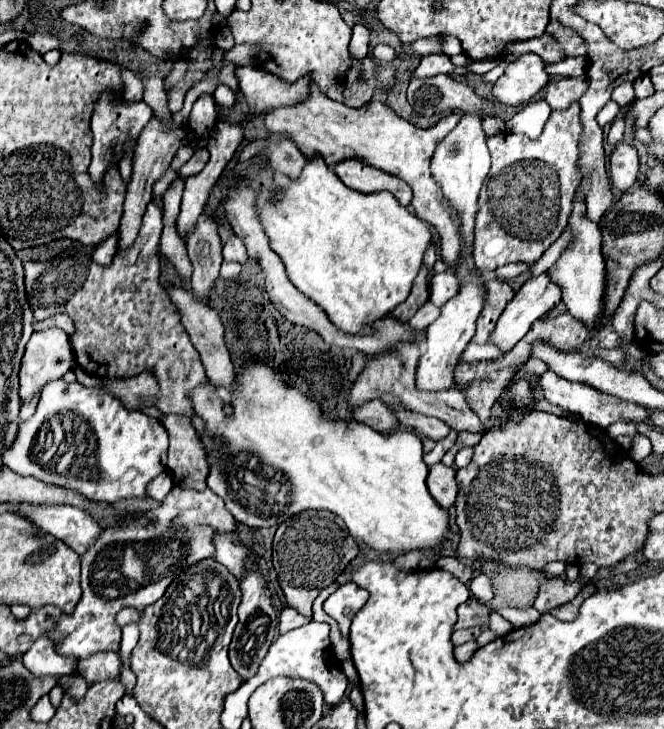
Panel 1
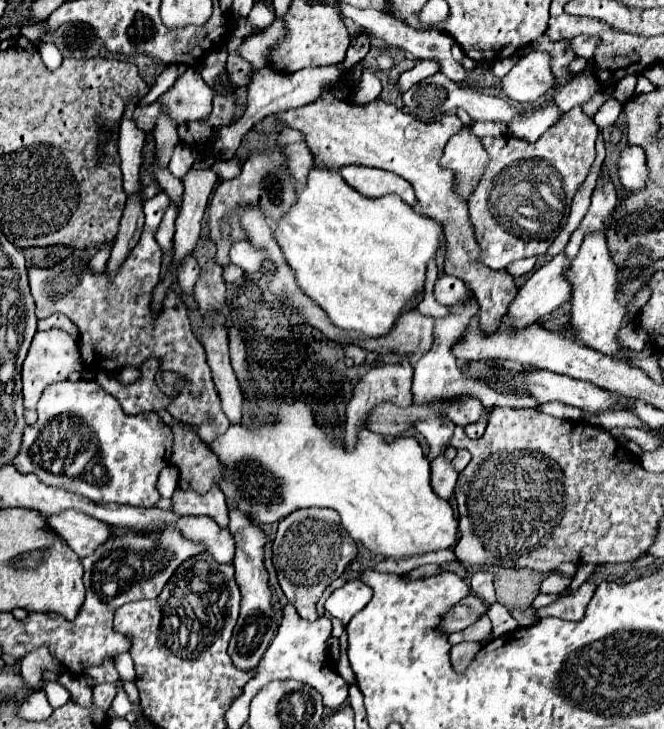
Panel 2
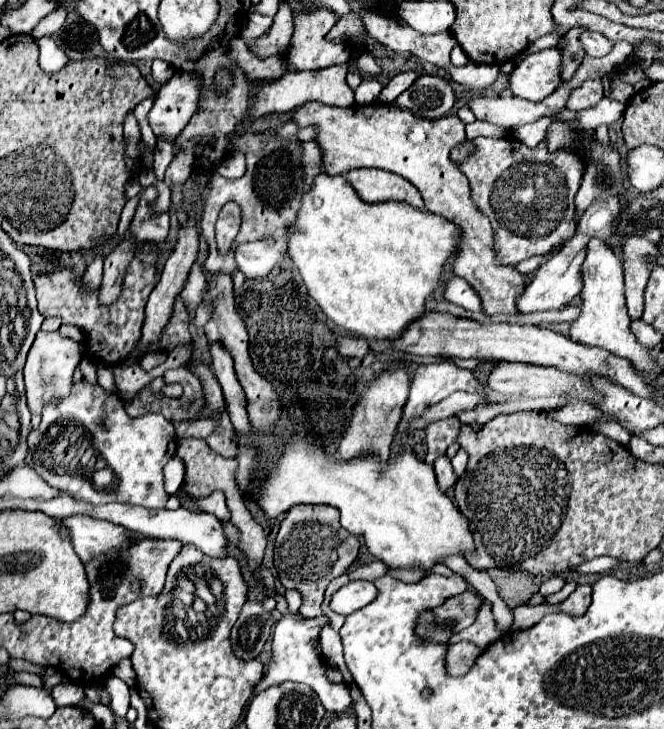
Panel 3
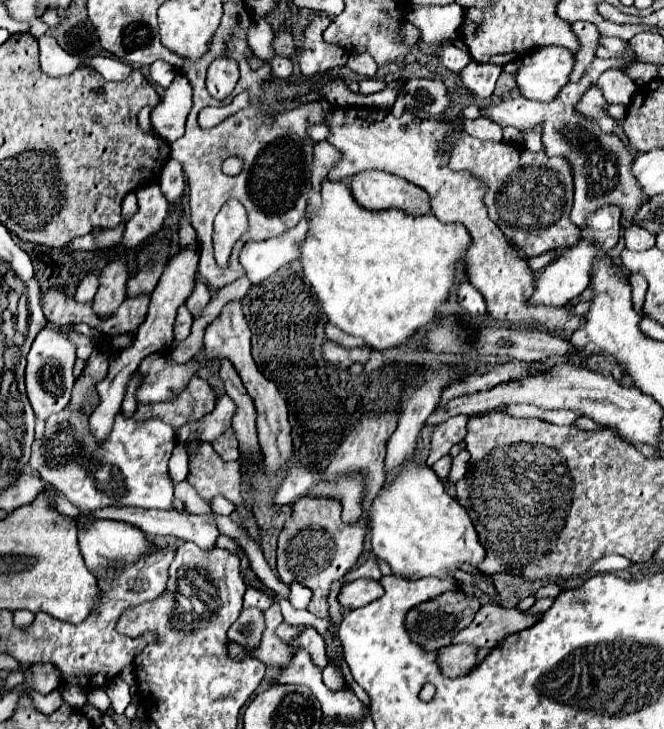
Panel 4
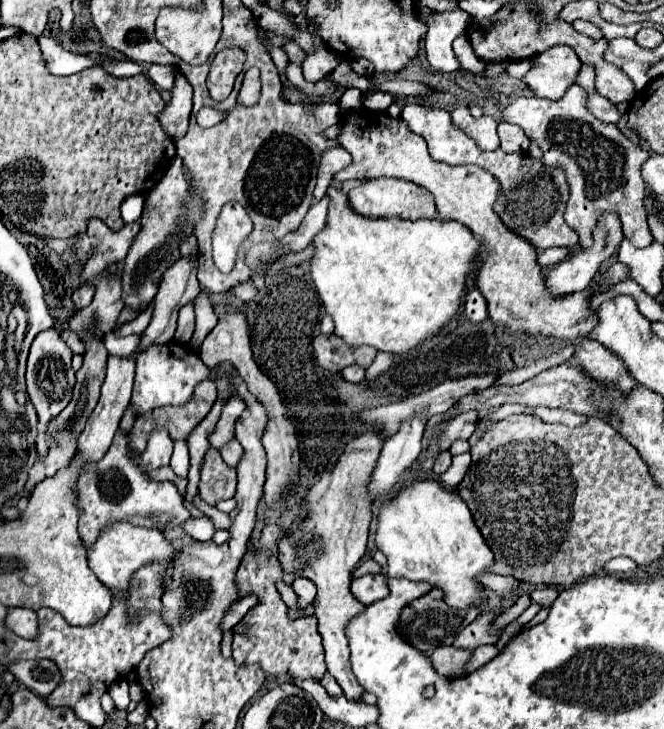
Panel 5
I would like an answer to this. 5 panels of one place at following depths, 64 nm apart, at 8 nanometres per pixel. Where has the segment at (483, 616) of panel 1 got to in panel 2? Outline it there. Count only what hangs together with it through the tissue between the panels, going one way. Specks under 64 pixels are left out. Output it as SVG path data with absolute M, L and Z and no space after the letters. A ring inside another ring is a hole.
M468 594L466 598L462 598L460 602L456 602L442 618L442 622L438 624L438 632L442 634L452 634L452 632L460 632L464 628L468 628L470 624L474 624L478 620L480 614L484 614L488 608L486 604L474 596L474 594Z

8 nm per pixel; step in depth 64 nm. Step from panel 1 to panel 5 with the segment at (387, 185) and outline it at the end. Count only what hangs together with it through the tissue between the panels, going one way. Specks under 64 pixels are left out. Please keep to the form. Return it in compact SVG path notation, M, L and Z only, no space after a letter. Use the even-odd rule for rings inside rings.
M374 178L366 180L360 186L348 192L350 208L364 216L364 218L404 218L404 220L418 220L418 218L436 218L438 210L434 206L434 196L412 182L406 180L392 180L392 178Z

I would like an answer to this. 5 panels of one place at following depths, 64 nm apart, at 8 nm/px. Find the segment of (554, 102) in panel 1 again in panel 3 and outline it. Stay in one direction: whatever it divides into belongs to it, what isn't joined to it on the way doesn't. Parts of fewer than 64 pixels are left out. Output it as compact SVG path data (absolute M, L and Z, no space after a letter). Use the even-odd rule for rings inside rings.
M586 80L568 100L568 110L586 110L604 98L600 80Z

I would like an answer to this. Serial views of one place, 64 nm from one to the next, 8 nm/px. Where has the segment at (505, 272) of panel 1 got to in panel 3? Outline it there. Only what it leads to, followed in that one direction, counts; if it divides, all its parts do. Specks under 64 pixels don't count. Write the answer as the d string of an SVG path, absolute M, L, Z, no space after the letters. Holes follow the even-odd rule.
M534 256L532 260L526 260L526 262L520 262L516 264L516 268L522 272L522 274L530 274L530 272L536 272L540 268L542 262L546 262L548 256Z

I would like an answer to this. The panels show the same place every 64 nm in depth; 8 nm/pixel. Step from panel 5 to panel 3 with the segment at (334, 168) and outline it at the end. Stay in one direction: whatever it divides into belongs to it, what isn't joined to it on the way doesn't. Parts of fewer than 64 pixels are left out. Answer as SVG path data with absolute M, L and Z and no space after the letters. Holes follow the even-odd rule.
M316 140L312 142L304 142L304 178L306 178L306 184L312 186L314 184L314 178L324 172L322 168L322 148Z

